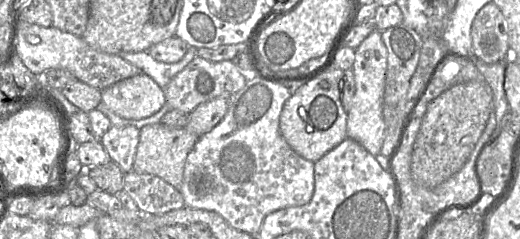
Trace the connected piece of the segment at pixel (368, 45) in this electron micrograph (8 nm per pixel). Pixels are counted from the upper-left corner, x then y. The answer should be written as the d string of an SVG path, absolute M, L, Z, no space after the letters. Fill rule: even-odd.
M373 31L355 50L353 72L356 91L348 111L347 136L362 145L370 154L377 156L385 138L383 104L385 97L388 51L381 38L382 31Z

